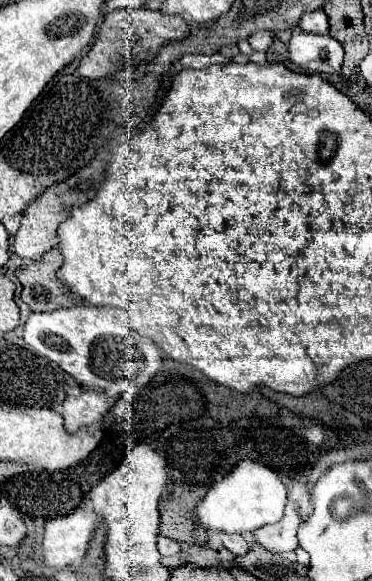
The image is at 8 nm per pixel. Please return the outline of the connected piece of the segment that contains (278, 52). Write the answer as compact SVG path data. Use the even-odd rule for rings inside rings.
M274 38L274 46L268 50L266 56L268 56L268 62L272 62L272 64L280 64L280 62L286 60L286 46L280 44L278 38Z

